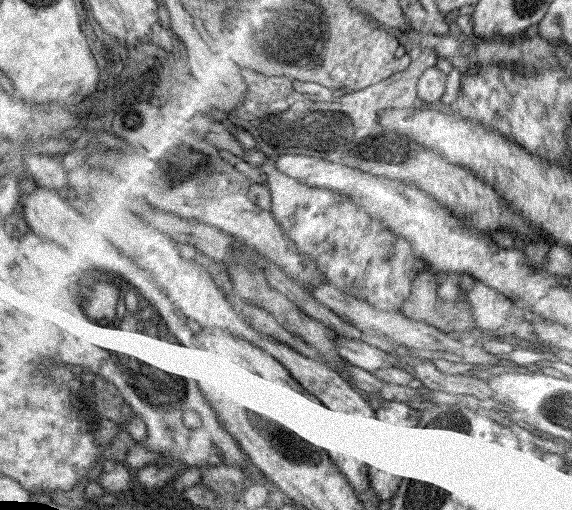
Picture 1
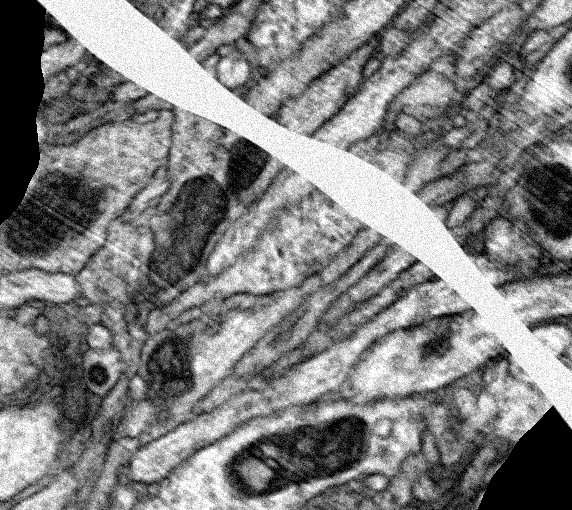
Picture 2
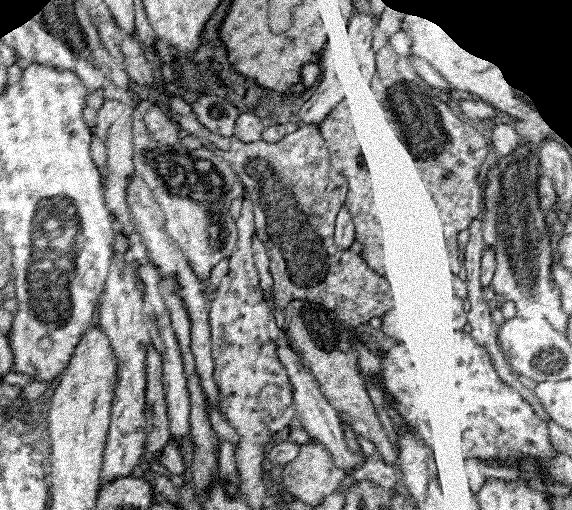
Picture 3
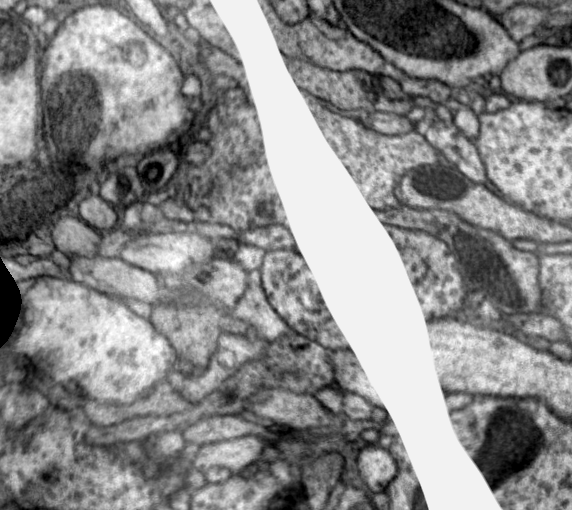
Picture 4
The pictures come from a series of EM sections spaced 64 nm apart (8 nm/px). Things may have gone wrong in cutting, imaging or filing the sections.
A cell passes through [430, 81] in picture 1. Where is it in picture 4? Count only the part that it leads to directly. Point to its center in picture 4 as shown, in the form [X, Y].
[469, 122]

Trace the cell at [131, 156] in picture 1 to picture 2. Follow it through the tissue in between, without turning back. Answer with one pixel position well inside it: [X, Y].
[138, 389]

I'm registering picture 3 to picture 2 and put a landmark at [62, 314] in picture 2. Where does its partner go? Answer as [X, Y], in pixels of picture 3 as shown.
[289, 101]

